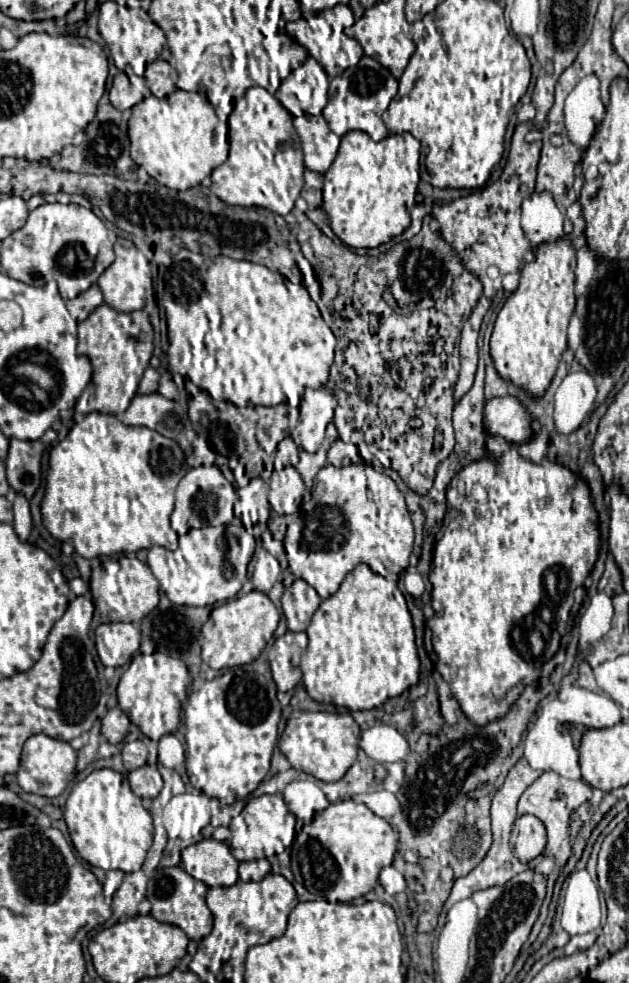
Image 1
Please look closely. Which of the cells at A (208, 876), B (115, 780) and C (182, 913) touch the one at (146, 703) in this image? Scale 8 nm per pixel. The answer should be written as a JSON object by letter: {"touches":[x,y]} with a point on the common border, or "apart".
{"A":"apart","B":"apart","C":"apart"}

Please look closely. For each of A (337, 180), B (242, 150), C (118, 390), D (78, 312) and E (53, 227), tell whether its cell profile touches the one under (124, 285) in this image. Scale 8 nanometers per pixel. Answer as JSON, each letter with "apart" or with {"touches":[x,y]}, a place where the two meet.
{"A":"apart","B":"apart","C":{"touches":[119,310]},"D":{"touches":[100,292]},"E":{"touches":[107,266]}}

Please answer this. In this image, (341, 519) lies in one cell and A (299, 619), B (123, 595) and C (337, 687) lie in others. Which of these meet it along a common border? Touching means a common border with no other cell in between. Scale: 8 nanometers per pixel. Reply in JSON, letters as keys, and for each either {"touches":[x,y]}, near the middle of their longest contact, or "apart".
{"A":{"touches":[310,586]},"B":"apart","C":{"touches":[351,570]}}

